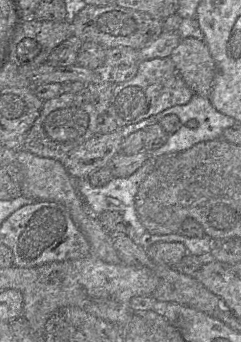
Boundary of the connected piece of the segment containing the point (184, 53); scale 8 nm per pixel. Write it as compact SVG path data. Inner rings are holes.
M182 38L170 58L193 93L209 97L215 77L215 63L204 40Z

